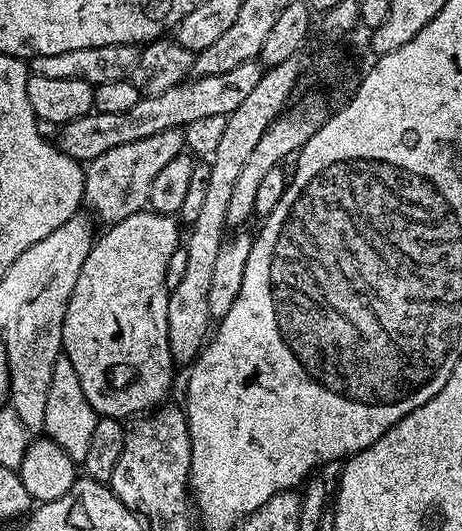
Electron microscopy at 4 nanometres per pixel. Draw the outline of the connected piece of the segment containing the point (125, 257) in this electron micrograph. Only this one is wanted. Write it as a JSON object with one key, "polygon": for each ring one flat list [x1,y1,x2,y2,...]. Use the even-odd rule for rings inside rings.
{"polygon":[[148,208,140,210,137,214,127,216,122,222,112,223,108,227,109,230,105,235,98,237,93,243,91,252,87,256,87,260,83,264,83,268,79,272,79,280,75,280,75,288,71,292,71,300,67,304,67,312,63,320,63,340,61,341,61,349,64,357,69,357,69,366,73,369,76,385,83,388,83,396,87,396,87,400,91,404,91,408,98,416,107,418,120,418,122,420,132,419,134,416,144,415,146,412,152,412,166,401,165,398,169,394,169,389,173,386,173,370,175,371,175,363,171,356,171,348,169,347,169,337,167,336,167,300,169,299,169,290,165,286,167,280,167,264,171,260,171,256,175,256,175,252,179,249,183,242,183,230,179,225,176,217,159,214,156,210]]}

